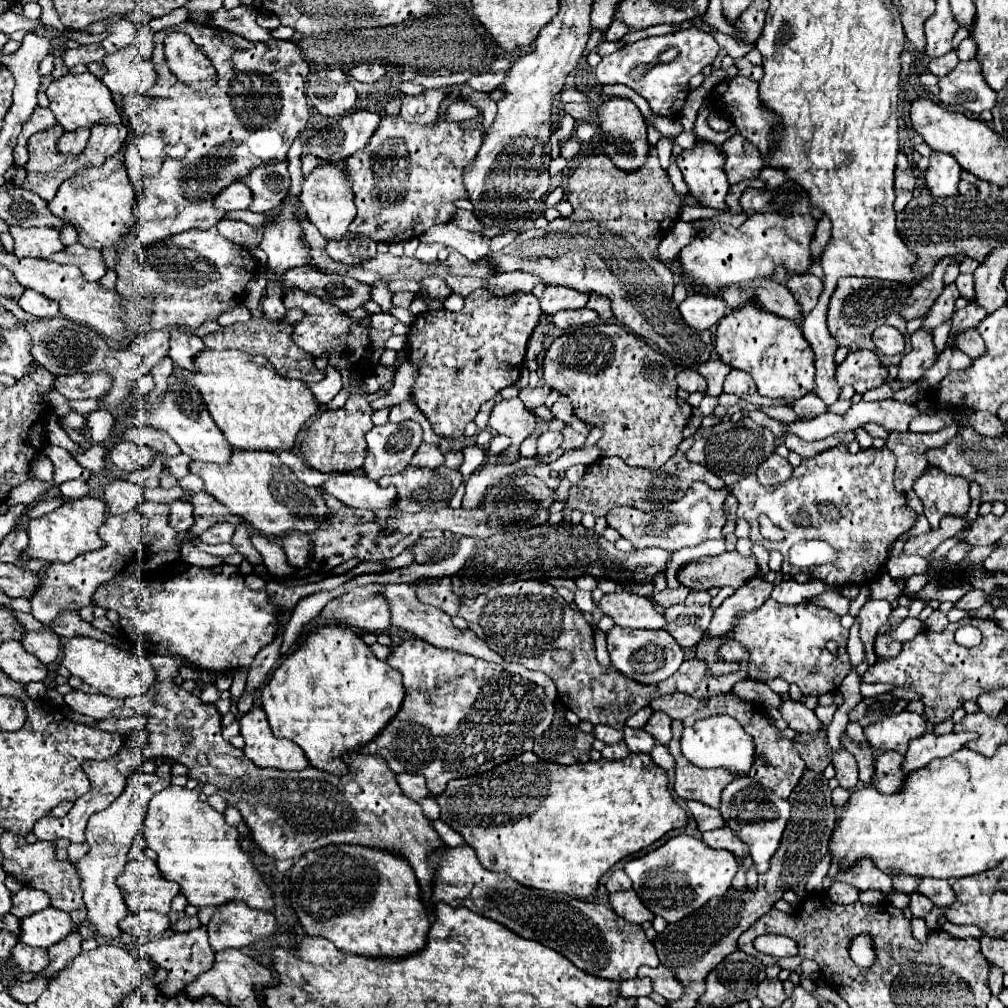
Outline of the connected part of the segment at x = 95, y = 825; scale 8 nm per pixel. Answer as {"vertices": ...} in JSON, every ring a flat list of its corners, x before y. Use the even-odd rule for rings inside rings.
{"vertices":[[139,767,131,773,127,779,127,785,123,793,103,811,95,813,89,819,89,825,85,829,85,841,89,845,89,853,77,863,79,877,83,881,83,891,85,891,85,905,87,905,87,923,91,929,107,939,115,939,121,935,119,931,119,921,129,915,127,905,123,903,123,895,119,887,115,885,117,875,125,869,127,863,127,853,133,845,135,835,143,829,143,819,147,815,147,803,151,797,159,791,163,791,169,785,169,779,149,775,139,771]]}

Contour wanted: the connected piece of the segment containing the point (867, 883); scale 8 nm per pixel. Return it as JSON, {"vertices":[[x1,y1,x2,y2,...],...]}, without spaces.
{"vertices":[[863,859,863,863,855,867,855,871,847,871,847,873,855,873,851,885,855,885,857,889,881,889,885,895,889,895,893,887,891,877,883,875,883,871,879,871,875,863,871,863,871,859]]}

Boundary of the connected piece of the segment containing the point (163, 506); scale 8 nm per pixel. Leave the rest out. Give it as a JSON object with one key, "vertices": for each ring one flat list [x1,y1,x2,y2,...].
{"vertices":[[143,501,139,507,135,507,129,513,123,515,111,515,105,519,105,525,99,529,99,535,105,539,105,547,93,553,83,553,79,559,71,563,51,563,51,567,41,575,43,585,39,589,39,595,35,593,31,597,33,617,41,623,49,625,59,611,63,609,81,609,91,603,93,591,101,587,103,583,111,581,117,573,121,573,131,557,143,549,143,553,151,553,157,549,157,553,167,551,171,547,177,547,181,551,181,541,177,541,177,533,169,525,169,505,167,503,151,503]]}

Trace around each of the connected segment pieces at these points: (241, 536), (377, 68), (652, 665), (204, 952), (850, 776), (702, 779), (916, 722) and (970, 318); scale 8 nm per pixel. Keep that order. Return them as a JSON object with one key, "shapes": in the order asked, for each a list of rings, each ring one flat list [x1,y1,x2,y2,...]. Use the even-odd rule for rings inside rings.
{"shapes":[[[245,523,237,525,231,543,233,543,233,547,235,547,239,553,243,553,243,557,245,557,247,561,251,561,251,563,261,563,259,553,257,553,257,551,253,549,253,545,251,545,251,531,249,531,249,527,247,527]],[[361,63,359,67,353,67,349,73,359,83,375,83,385,75,385,67,379,63]],[[613,625,613,629,607,631,607,649,611,655,611,665,621,671,623,675,639,681,639,683,661,683,663,679,671,677,679,665,683,663,683,649,667,631,651,631,651,629,623,629,619,625]],[[197,927,187,933,175,933,171,937,161,937,157,941,151,941,141,947,141,955,143,955,143,959,153,961,167,971,167,975,169,975,167,981,163,985,159,985,161,993,167,997,175,997,175,995,185,993,183,987,187,987,187,983,193,983,203,971,209,971,211,963,215,959,215,953,211,951,211,945,207,943,207,929,205,927]],[[841,749,839,753,833,755,833,767,837,771,837,781,839,781,839,787,843,789,851,789,851,787,857,787,859,779,859,771,857,771,857,763,855,763,855,757,851,757,851,753,847,753,845,749]],[[673,721,673,739,669,743,669,751,675,757,675,793,685,801,699,801,703,805,719,809,719,799,723,787,731,783,731,779,743,777,745,773,731,773,723,769,699,769,691,765,687,759,683,759,679,737,683,725,679,721]],[[903,711,899,715,891,715,883,721,867,725,865,739,879,751,897,751,905,753,911,739,921,737,925,733,927,721,911,711]],[[971,301,969,307,955,311,955,315,953,315,953,319,951,319,951,337,959,335,959,331,975,329,975,327,981,323,983,317,987,317,987,313,981,311,981,307,979,307,975,301]]]}

